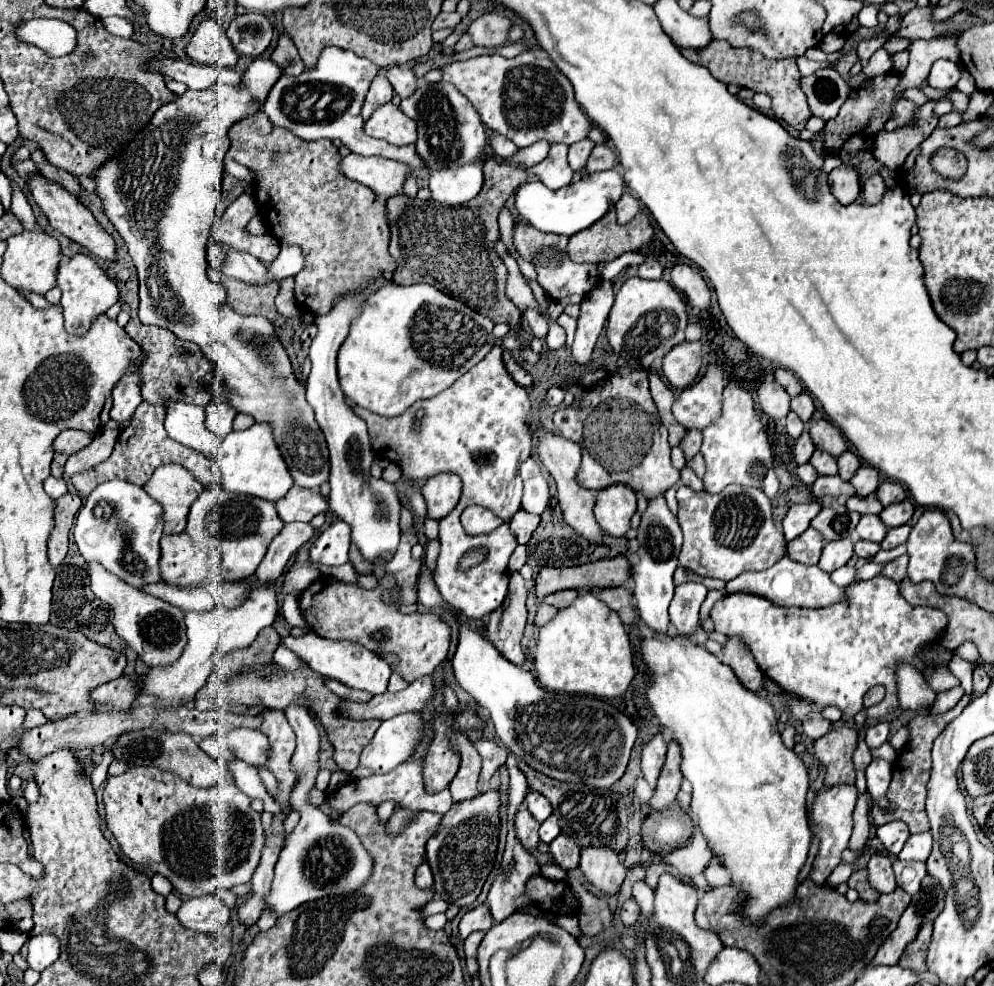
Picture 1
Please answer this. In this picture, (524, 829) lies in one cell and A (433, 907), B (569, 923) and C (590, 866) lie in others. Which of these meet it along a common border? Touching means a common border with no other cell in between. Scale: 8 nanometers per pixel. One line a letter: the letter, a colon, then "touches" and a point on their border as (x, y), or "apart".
A: apart
B: apart
C: apart

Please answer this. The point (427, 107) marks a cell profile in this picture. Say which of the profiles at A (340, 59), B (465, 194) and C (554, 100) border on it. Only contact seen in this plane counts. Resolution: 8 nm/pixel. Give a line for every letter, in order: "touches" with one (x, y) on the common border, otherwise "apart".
A: touches (416, 153)
B: touches (455, 168)
C: touches (467, 100)

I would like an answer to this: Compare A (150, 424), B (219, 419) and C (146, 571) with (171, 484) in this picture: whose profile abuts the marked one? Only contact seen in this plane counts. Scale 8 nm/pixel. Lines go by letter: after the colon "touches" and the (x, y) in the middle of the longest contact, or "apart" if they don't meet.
A: touches (181, 466)
B: apart
C: touches (159, 504)

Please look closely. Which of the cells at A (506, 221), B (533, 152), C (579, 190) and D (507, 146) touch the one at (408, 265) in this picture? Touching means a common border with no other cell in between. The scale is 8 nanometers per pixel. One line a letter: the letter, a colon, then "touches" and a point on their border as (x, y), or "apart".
A: touches (498, 222)
B: touches (514, 164)
C: touches (519, 186)
D: touches (497, 156)

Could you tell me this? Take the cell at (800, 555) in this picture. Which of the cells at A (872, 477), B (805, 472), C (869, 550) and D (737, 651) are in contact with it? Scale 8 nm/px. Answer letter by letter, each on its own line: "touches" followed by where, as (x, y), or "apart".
A: apart
B: apart
C: apart
D: apart

